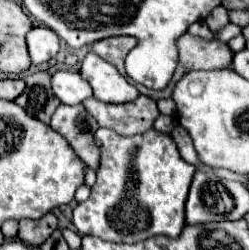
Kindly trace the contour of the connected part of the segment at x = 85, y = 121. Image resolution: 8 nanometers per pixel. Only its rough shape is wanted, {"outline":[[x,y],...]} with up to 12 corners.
{"outline":[[60,105],[50,127],[92,169],[98,123],[84,105]]}

